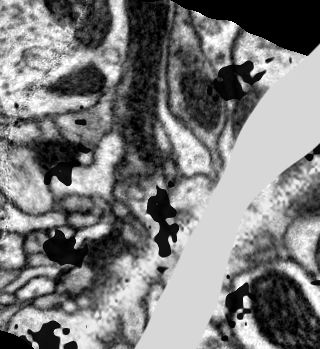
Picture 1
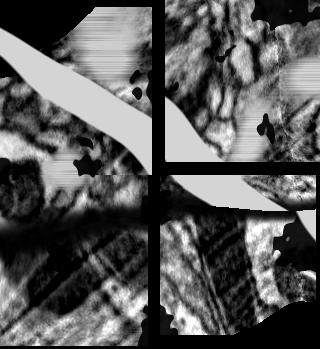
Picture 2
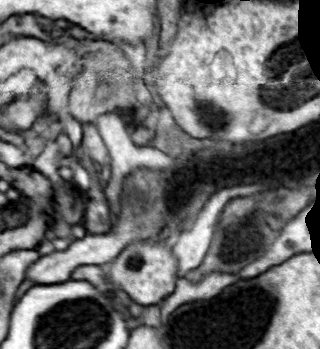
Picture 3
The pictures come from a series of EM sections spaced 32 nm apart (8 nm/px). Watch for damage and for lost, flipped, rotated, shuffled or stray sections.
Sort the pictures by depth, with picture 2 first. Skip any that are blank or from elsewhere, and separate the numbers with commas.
2, 3, 1

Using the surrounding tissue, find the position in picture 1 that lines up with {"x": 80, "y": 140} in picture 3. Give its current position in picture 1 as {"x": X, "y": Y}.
{"x": 67, "y": 216}

